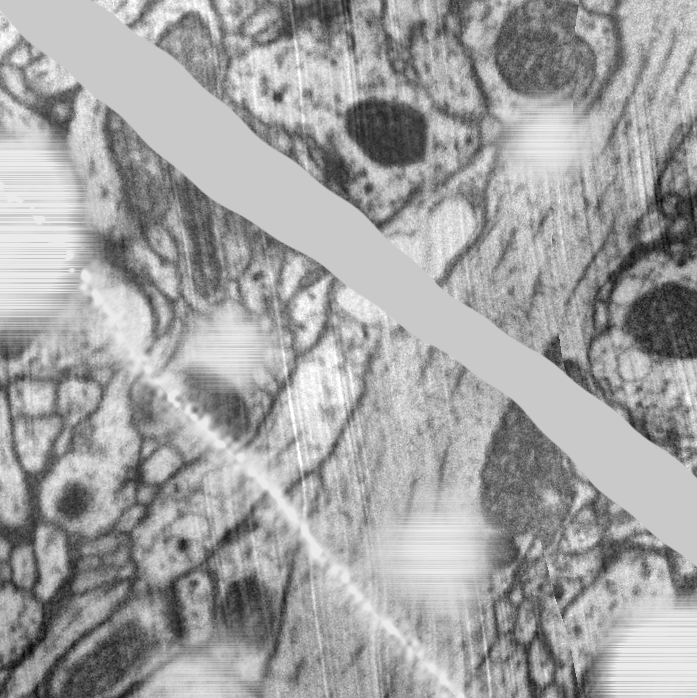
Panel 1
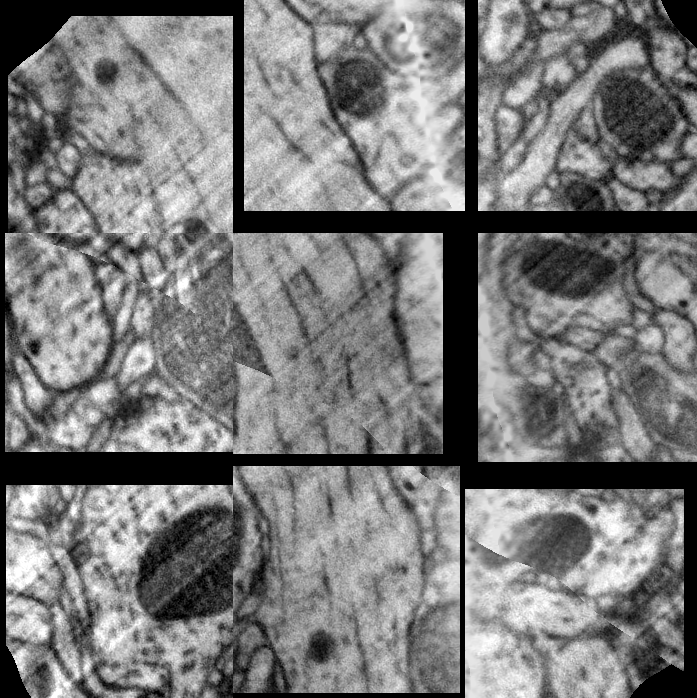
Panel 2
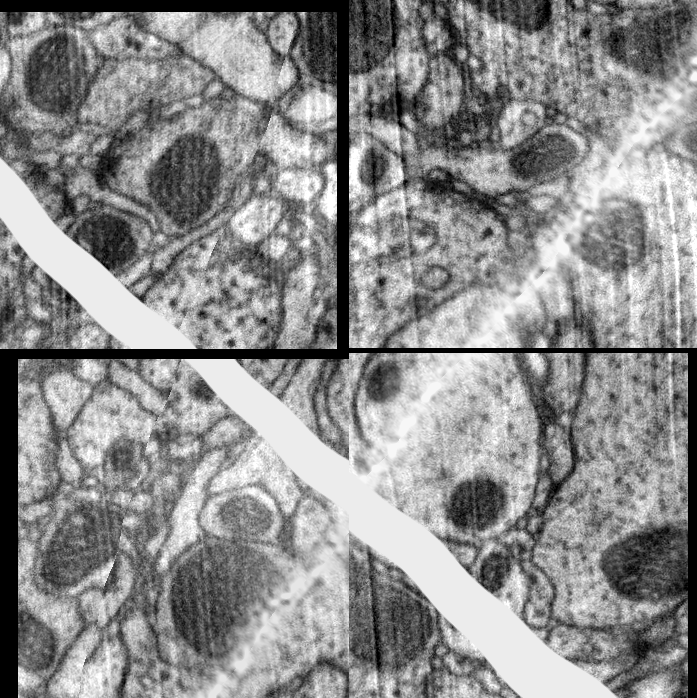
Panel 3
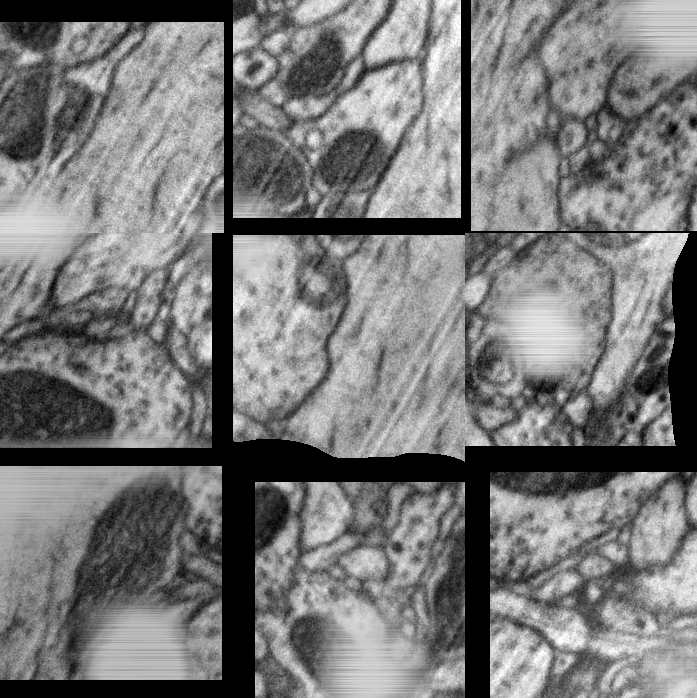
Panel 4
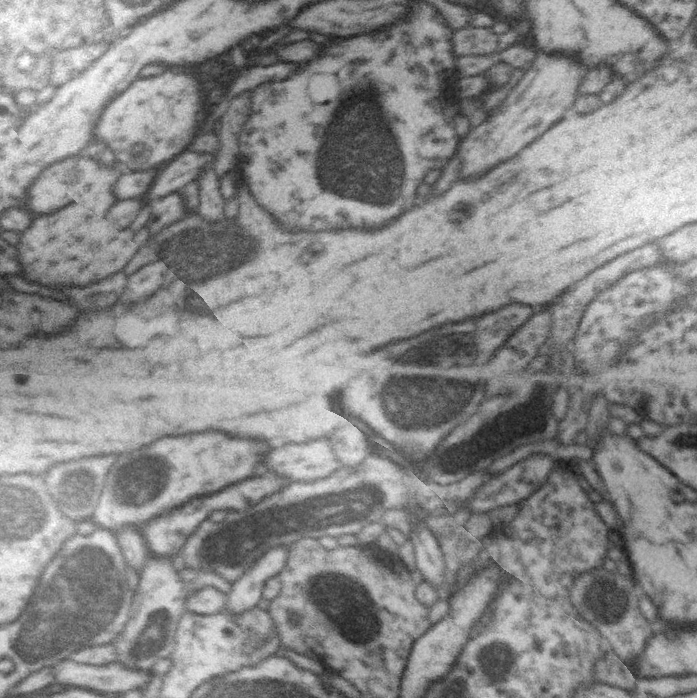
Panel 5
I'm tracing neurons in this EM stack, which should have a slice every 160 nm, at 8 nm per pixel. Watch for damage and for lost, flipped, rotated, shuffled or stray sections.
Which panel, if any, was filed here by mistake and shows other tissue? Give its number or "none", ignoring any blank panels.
3

